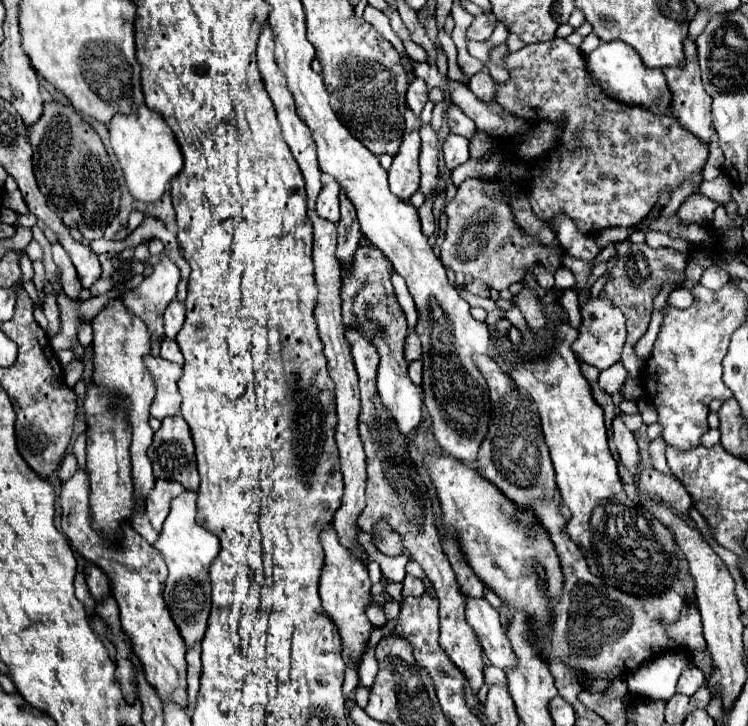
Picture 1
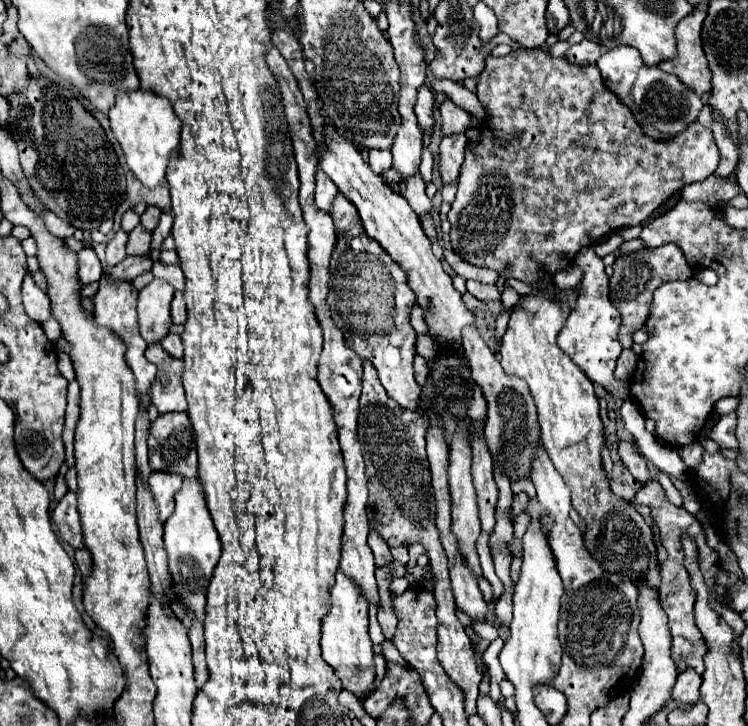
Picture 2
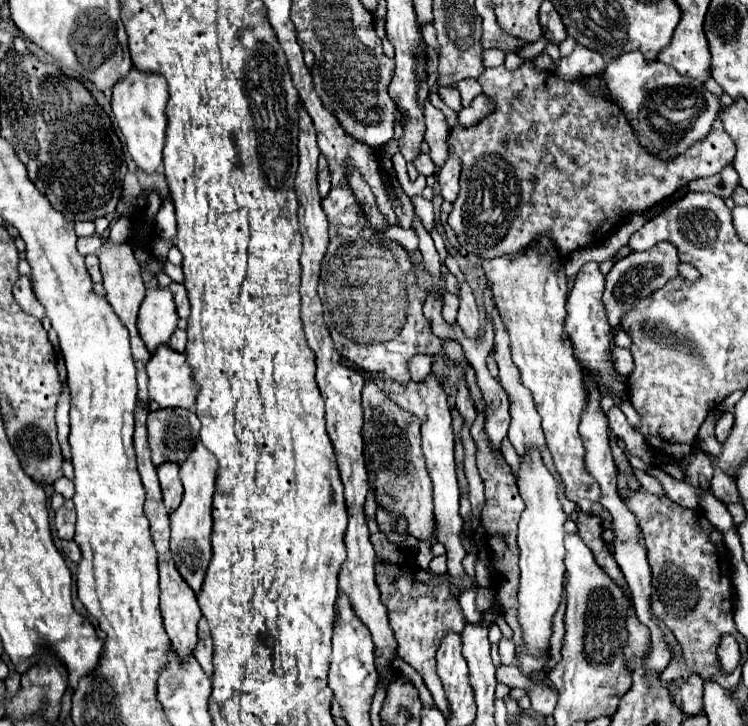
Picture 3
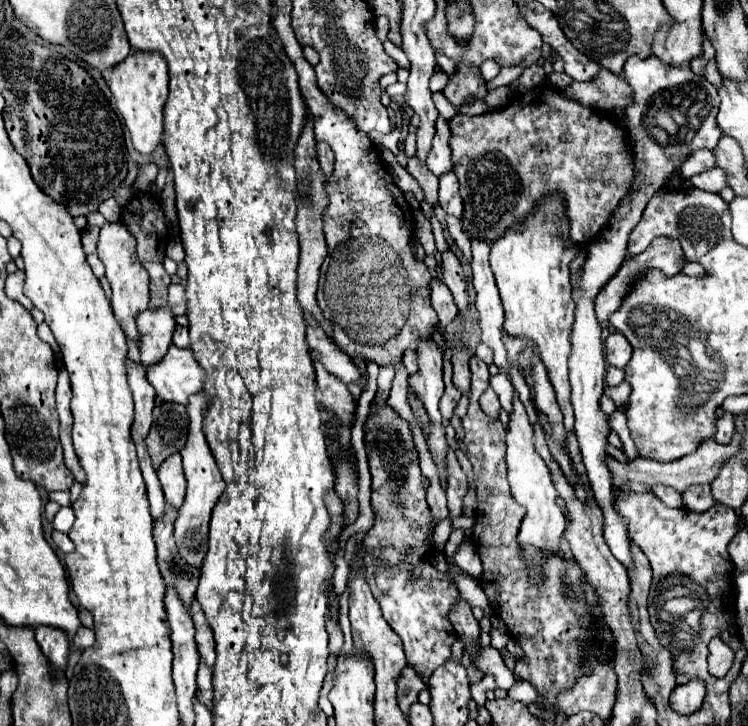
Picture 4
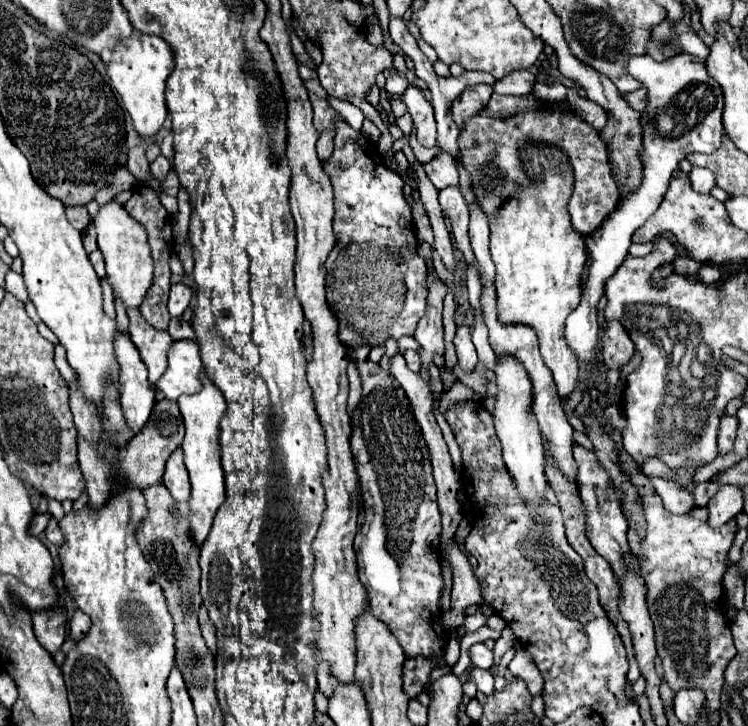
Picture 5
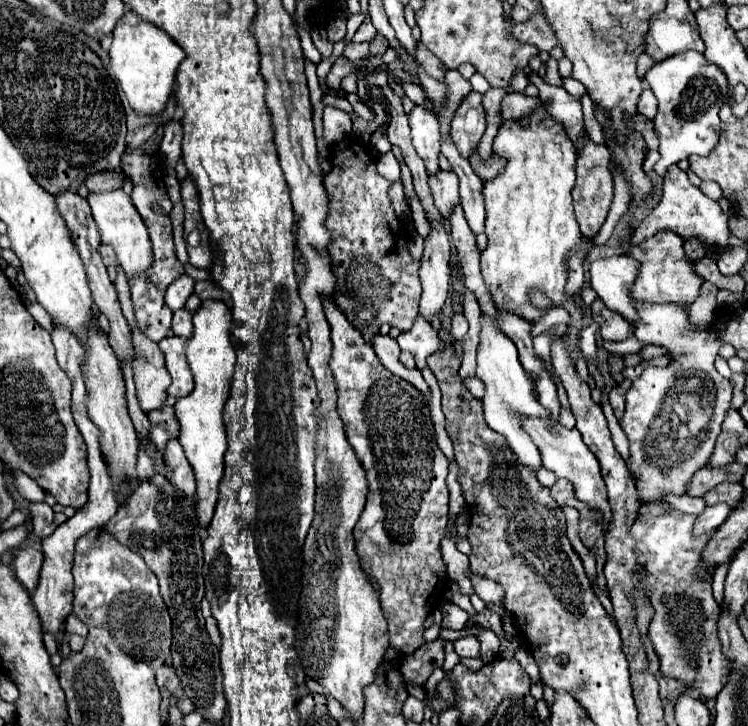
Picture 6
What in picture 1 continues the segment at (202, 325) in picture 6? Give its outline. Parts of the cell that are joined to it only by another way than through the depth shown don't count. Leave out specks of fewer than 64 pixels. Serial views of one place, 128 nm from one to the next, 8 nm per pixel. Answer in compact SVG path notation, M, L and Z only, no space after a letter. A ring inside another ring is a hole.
M182 492L178 498L172 500L170 514L164 522L164 528L154 542L154 548L162 554L168 566L168 580L164 588L164 600L172 612L180 634L190 648L192 644L200 642L206 632L206 620L210 614L210 564L220 552L220 540L212 534L204 522L198 520L196 512L196 492Z

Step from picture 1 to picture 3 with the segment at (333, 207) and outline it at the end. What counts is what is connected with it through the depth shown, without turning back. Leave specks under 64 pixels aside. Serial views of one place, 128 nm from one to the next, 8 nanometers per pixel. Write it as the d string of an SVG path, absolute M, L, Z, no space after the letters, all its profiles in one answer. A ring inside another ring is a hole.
M320 154L320 162L318 162L318 188L320 194L326 196L330 190L330 172L328 172L328 162L326 158Z

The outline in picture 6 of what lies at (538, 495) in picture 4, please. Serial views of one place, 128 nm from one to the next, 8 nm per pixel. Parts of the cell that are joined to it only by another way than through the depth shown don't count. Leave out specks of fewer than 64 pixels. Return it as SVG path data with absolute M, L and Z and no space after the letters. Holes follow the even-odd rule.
M482 314L480 316L480 344L478 344L478 368L476 368L476 378L480 378L484 382L484 418L486 424L502 434L508 440L508 446L512 448L512 452L516 452L516 456L520 456L520 460L524 460L524 464L532 466L534 470L538 470L542 466L542 460L538 456L538 450L534 448L532 440L528 440L528 434L520 428L520 420L516 418L516 414L526 414L526 416L540 416L540 418L548 418L550 412L532 396L532 384L530 380L524 376L524 368L518 360L518 352L514 342L504 336L504 332L498 328L496 320L492 316Z

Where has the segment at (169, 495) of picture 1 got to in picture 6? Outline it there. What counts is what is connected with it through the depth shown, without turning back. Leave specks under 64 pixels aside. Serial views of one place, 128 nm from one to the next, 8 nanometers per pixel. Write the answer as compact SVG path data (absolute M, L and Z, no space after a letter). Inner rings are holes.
M174 438L166 444L166 452L164 452L170 468L172 468L172 484L180 490L182 496L190 498L196 494L196 476L194 470L182 450L182 444Z

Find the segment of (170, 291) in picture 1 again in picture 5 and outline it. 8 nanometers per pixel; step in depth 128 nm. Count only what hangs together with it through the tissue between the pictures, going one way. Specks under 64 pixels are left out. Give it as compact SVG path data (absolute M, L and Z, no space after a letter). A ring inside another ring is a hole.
M128 308L128 318L130 318L130 338L138 346L138 352L142 356L142 362L148 368L148 382L156 390L156 382L166 370L166 354L170 344L174 342L168 332L160 332L152 328L142 316L138 308Z

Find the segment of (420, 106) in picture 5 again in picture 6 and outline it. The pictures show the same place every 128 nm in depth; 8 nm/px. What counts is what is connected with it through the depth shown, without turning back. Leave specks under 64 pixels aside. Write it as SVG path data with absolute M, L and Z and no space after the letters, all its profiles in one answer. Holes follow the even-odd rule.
M414 106L414 110L408 114L410 128L412 128L412 142L416 148L416 154L424 160L426 172L436 174L438 172L438 154L440 154L440 124L438 118L432 112L426 112L420 106Z

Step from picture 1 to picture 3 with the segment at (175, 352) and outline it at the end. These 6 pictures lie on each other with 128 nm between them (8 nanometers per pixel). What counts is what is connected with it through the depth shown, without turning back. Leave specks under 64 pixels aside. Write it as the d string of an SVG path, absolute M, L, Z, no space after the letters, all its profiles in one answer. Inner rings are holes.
M176 328L174 334L172 334L172 338L170 338L170 342L168 342L168 346L174 348L176 352L184 352L184 348L186 348L186 332L180 330L180 328Z

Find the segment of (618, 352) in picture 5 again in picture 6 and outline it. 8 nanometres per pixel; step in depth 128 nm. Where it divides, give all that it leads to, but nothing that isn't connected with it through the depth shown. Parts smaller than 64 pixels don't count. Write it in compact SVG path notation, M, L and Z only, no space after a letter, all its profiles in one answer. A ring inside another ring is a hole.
M596 298L590 308L594 322L600 324L600 334L604 340L622 342L630 336L630 324L618 312L606 308L606 304L600 298Z

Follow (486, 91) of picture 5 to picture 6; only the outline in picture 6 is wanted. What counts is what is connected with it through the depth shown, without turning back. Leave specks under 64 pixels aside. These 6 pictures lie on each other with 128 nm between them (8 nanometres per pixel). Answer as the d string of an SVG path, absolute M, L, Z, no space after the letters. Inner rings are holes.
M470 92L456 110L450 130L450 138L456 144L460 156L464 158L472 156L484 130L486 130L486 114L482 108L482 94Z

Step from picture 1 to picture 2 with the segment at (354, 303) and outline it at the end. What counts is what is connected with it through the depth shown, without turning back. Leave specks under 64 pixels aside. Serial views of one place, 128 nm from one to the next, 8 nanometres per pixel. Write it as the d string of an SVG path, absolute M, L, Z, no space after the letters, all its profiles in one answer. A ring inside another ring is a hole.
M336 194L330 216L336 226L336 246L330 262L328 306L332 320L344 334L344 342L362 360L372 362L388 396L400 406L416 410L422 388L414 380L412 360L416 356L416 332L410 324L410 312L416 304L414 292L408 288L408 274L390 260L382 246L372 240L362 226L356 206Z

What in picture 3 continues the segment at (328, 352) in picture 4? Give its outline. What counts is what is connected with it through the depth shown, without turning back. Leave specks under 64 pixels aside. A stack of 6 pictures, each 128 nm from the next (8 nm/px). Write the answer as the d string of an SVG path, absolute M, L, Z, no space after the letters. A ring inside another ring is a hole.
M340 356L340 362L356 372L360 372L360 376L364 378L364 382L376 382L376 386L398 406L402 406L404 410L412 412L414 416L418 416L420 420L420 430L422 430L422 450L426 456L426 466L430 472L430 478L434 482L434 516L438 522L438 542L442 542L446 546L446 554L448 554L448 572L456 578L464 576L464 568L462 568L462 558L466 556L462 542L460 542L460 532L462 528L462 518L458 512L458 498L460 498L460 490L458 490L458 482L456 482L456 472L454 472L454 434L452 434L452 418L450 418L450 408L446 402L446 392L442 388L442 384L438 382L438 378L434 374L428 374L422 382L414 382L410 380L404 388L396 382L391 382L383 374L370 374L366 370L362 370L360 366L354 366L352 362L348 362L344 356Z

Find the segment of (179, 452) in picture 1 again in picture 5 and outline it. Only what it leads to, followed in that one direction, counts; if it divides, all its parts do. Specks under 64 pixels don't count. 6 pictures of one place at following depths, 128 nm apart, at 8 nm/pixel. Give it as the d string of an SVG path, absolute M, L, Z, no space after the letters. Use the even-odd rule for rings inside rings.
M56 344L56 368L60 370L60 374L64 376L64 380L70 386L70 410L74 414L74 424L78 428L78 460L80 460L80 470L84 474L86 480L86 492L88 492L88 508L98 510L100 506L104 506L108 502L108 496L114 490L114 482L124 478L128 480L130 486L134 488L148 488L152 484L162 482L162 474L164 474L164 464L168 460L168 456L172 454L172 450L176 450L182 444L184 438L184 420L180 416L178 404L170 402L170 400L160 400L154 404L150 420L144 424L144 428L128 442L126 450L112 450L112 448L104 448L102 446L102 438L100 438L100 420L96 414L94 404L90 404L84 394L80 392L80 384L78 384L78 376L72 370L72 366L66 360L66 348Z

